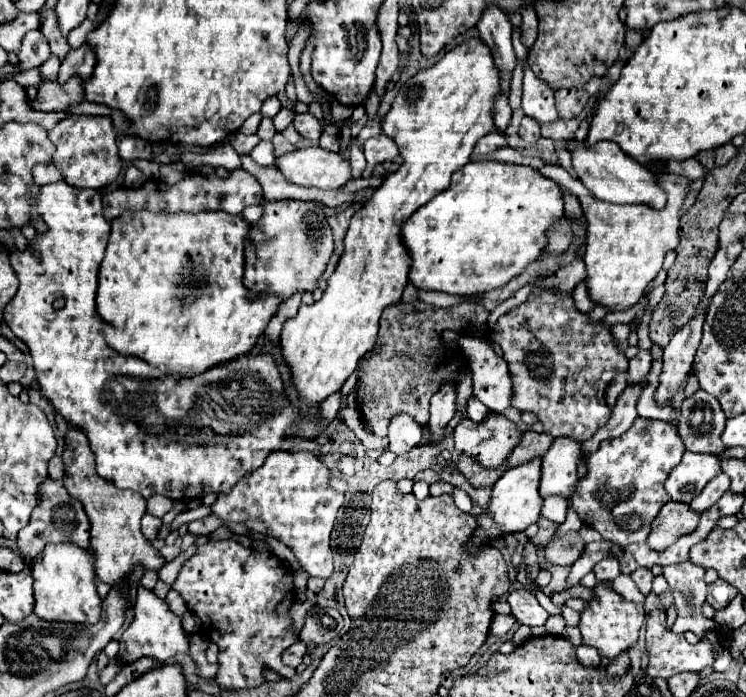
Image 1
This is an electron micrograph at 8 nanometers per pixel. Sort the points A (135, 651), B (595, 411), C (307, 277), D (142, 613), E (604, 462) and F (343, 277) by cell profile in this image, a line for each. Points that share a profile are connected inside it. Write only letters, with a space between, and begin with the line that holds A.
A D
B
C
E
F

